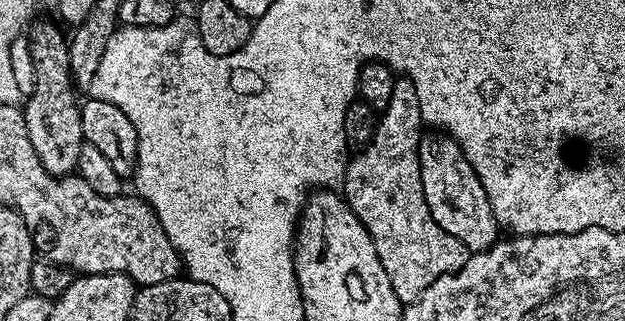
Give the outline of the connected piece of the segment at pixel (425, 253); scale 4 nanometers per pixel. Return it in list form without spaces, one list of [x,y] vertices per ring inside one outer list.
[[[398,77],[393,83],[391,104],[380,111],[373,139],[365,145],[364,150],[348,159],[343,179],[343,197],[355,216],[359,216],[363,228],[367,228],[375,244],[375,252],[379,252],[383,272],[387,272],[387,280],[391,280],[391,288],[402,304],[414,302],[426,288],[435,284],[435,280],[439,280],[439,276],[447,276],[463,268],[471,253],[463,244],[459,244],[459,240],[455,240],[455,236],[451,236],[451,232],[443,232],[443,228],[439,228],[439,224],[435,224],[429,214],[419,168],[422,133],[423,123],[419,96],[415,96],[415,84],[407,77]]]

